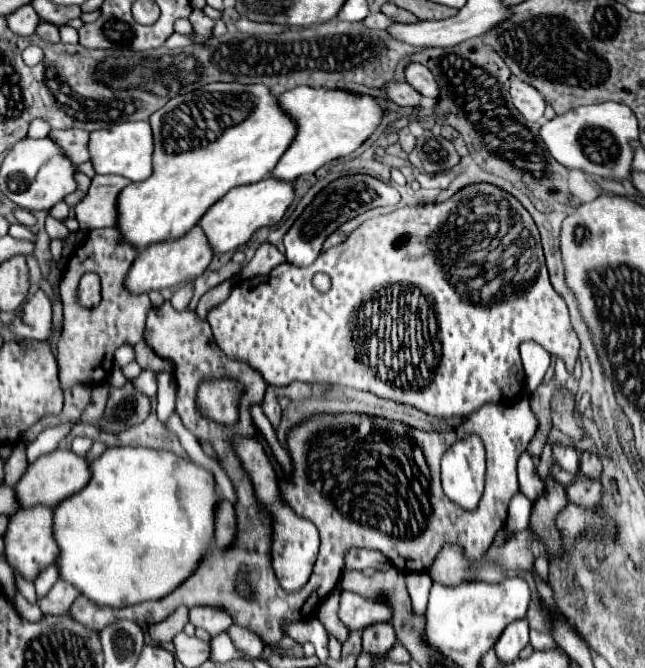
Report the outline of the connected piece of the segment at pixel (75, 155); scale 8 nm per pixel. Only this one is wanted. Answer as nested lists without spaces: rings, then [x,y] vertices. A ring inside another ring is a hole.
[[[68,129],[68,131],[50,131],[52,139],[56,139],[56,143],[62,145],[64,153],[70,155],[70,159],[80,165],[90,161],[90,151],[88,151],[88,131],[82,129]]]

